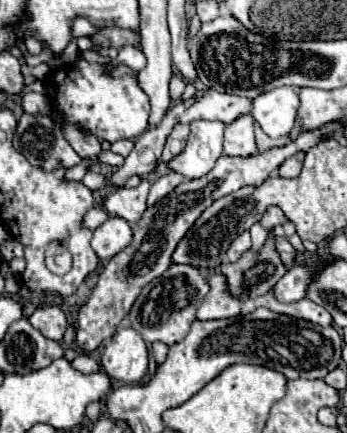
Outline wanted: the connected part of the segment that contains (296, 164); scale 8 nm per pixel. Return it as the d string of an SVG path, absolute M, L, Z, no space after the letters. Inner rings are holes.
M296 153L292 155L290 159L286 159L282 165L280 165L280 177L286 177L286 179L292 179L292 177L298 177L300 171L302 171L302 163L304 163L304 153Z

